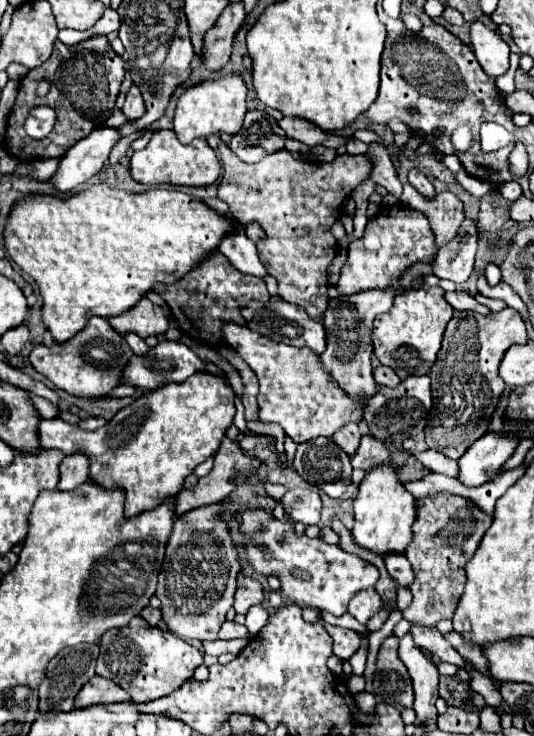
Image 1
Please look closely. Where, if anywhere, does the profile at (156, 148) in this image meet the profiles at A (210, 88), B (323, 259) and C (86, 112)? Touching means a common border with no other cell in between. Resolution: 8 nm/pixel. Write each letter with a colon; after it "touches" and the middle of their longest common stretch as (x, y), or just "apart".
A: touches (190, 142)
B: touches (220, 161)
C: apart

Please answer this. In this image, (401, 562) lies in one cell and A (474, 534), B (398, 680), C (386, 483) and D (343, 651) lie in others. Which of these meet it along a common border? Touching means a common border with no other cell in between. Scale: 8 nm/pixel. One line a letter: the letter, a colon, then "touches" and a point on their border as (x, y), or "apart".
A: touches (411, 568)
B: apart
C: touches (394, 553)
D: apart

